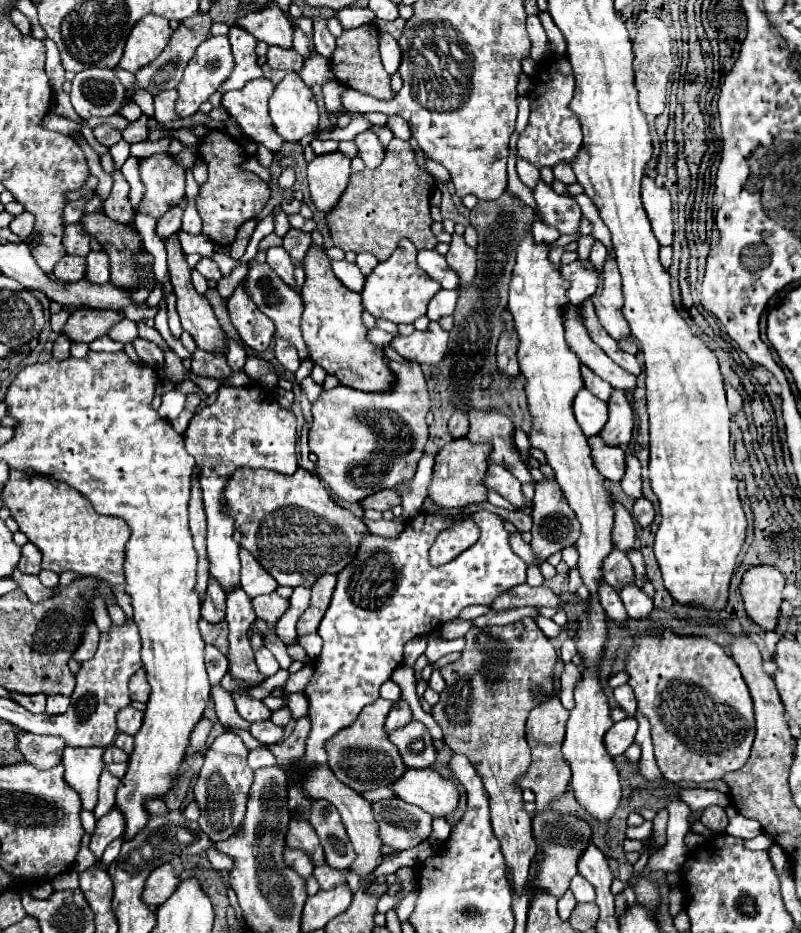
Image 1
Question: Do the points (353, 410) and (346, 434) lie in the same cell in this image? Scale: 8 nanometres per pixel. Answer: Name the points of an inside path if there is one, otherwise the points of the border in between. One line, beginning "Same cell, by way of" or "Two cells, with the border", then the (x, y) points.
Same cell, by way of (341, 422)

